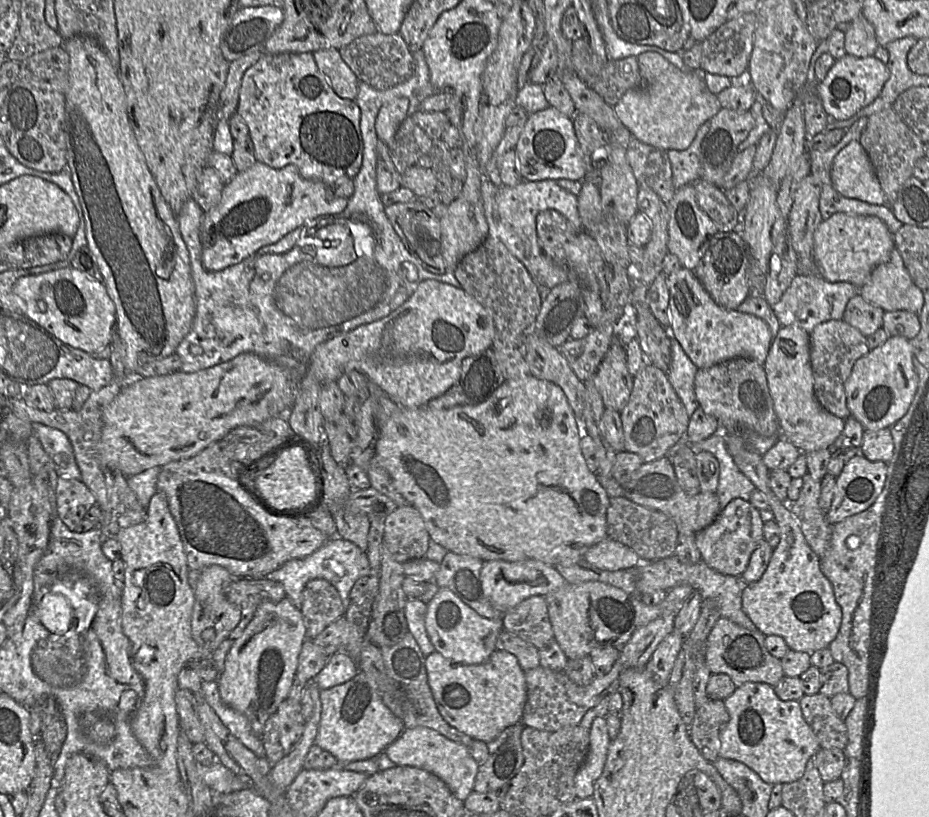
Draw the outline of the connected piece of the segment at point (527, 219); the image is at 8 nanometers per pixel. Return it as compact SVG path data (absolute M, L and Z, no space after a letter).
M483 178L481 196L489 236L500 240L510 253L523 263L538 287L553 288L565 282L566 272L548 261L542 254L537 234L536 216L544 210L561 213L576 230L584 230L578 212L577 196L560 187L555 180L523 181L516 186L496 186Z

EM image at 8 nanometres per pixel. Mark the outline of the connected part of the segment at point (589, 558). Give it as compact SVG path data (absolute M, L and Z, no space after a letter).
M608 537L589 548L584 560L605 571L637 568L643 561L631 548Z

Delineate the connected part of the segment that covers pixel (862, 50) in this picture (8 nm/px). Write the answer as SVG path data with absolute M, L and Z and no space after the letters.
M860 13L853 19L849 30L845 32L845 52L858 58L865 58L872 56L877 47L874 27Z

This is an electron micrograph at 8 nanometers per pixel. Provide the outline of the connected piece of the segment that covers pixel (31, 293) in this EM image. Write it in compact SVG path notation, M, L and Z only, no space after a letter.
M71 266L15 281L12 293L25 306L25 316L58 340L88 354L112 346L115 305L102 281Z

